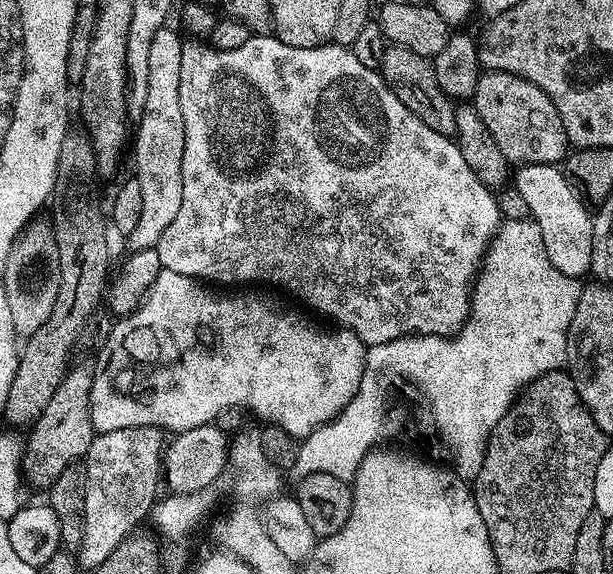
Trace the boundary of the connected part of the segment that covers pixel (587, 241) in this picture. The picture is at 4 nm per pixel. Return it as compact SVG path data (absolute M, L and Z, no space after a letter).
M523 164L513 173L512 187L528 202L533 222L540 226L544 250L560 274L582 278L592 262L592 226L594 218L585 200L572 187L565 171L553 164Z

